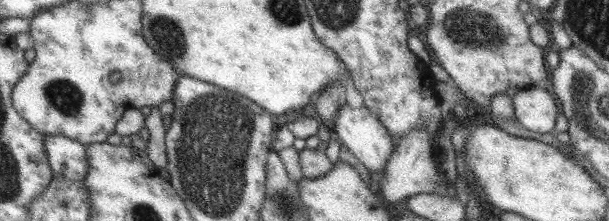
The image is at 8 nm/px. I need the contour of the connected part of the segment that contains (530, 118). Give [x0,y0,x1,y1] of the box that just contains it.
[512,86,559,132]

